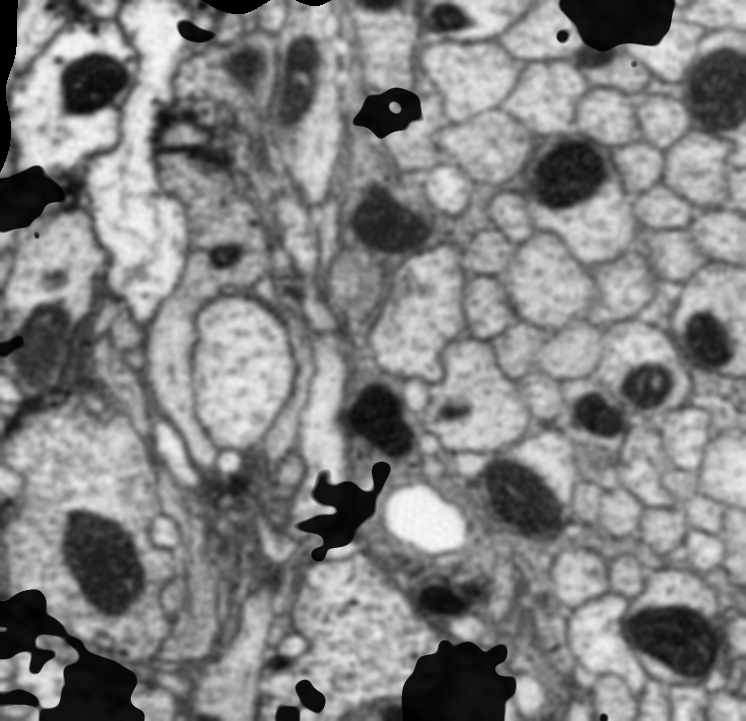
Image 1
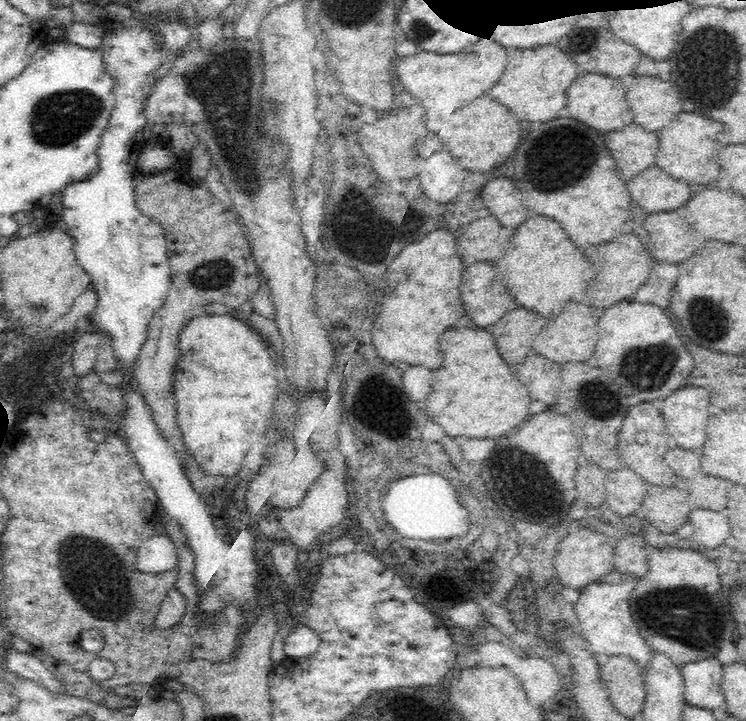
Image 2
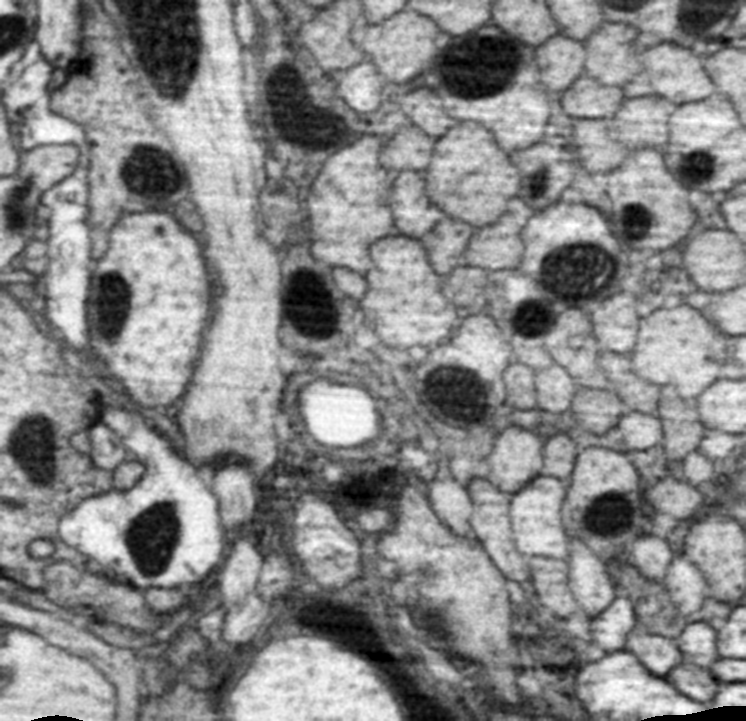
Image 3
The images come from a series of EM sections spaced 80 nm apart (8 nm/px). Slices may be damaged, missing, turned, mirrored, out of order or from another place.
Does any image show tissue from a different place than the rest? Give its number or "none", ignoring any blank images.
none

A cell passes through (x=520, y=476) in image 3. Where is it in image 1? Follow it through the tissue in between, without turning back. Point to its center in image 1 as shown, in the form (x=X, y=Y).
(x=577, y=576)

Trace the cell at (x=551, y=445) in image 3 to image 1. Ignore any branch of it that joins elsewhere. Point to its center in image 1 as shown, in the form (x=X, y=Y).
(x=626, y=579)

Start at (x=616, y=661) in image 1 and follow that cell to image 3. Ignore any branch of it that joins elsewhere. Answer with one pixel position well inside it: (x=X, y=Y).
(x=538, y=530)

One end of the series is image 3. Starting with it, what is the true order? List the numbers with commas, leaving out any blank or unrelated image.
3, 2, 1

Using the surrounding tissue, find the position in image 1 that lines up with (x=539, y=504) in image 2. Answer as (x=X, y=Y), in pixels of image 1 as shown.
(x=534, y=517)

